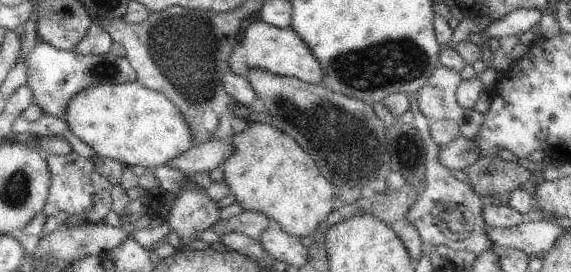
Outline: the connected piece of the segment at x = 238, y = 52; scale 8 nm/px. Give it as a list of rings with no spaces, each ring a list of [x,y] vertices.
[[[262,20],[251,23],[238,37],[228,64],[234,75],[245,78],[248,78],[254,68],[273,73],[275,76],[298,78],[309,84],[318,84],[323,76],[319,61],[297,33],[289,27],[277,28]]]

